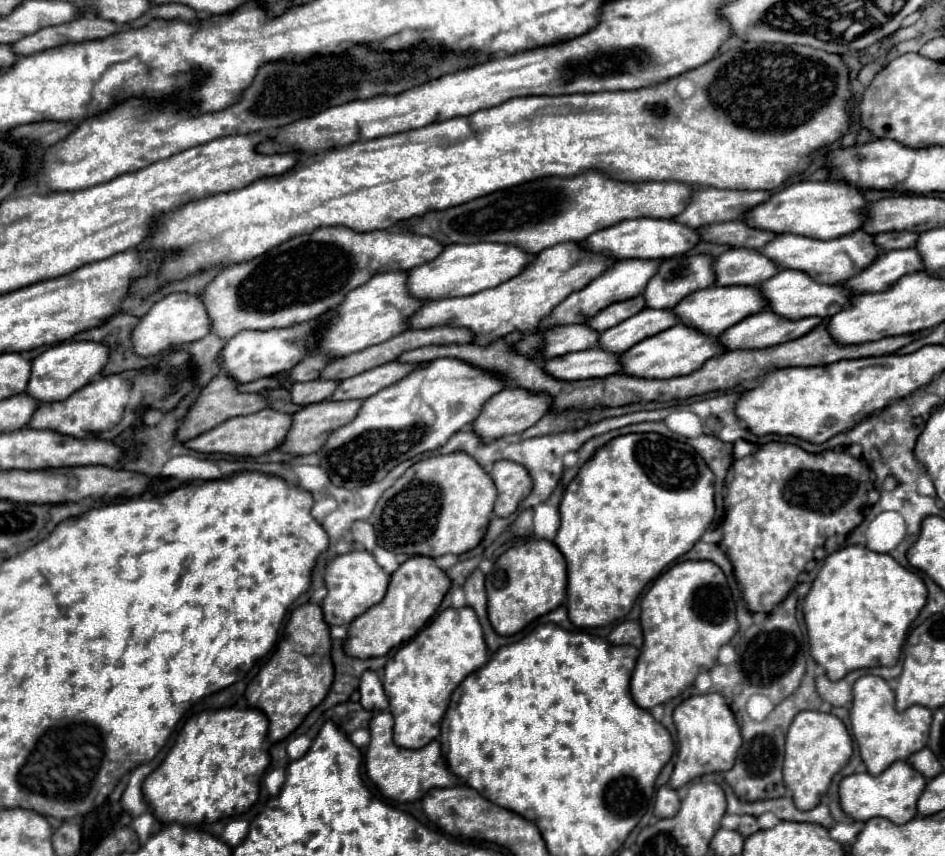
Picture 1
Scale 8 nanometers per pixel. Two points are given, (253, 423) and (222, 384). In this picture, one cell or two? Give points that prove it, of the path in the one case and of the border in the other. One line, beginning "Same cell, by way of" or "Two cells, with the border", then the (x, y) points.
Two cells, with the border (185, 443), (188, 440), (201, 436), (204, 432), (209, 432), (212, 428), (222, 424), (222, 422), (230, 420), (230, 418), (255, 414), (269, 407)

